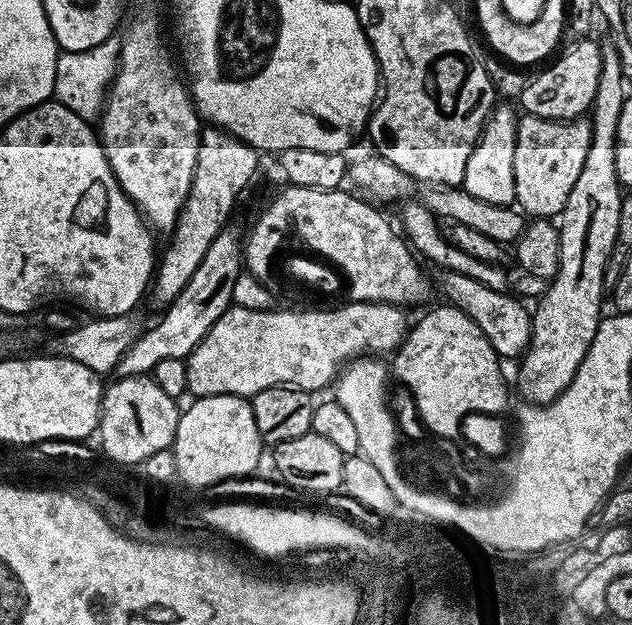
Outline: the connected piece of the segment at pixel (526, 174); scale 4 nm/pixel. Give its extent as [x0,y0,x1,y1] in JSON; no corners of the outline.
[515,115,593,218]

